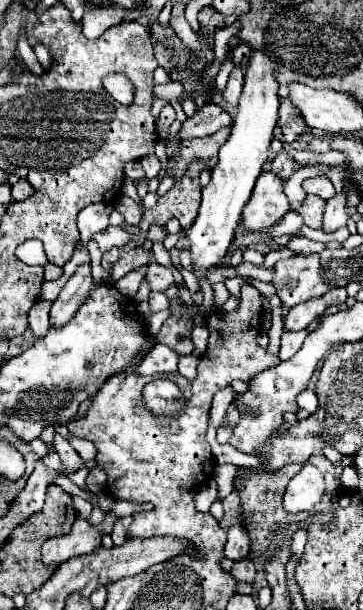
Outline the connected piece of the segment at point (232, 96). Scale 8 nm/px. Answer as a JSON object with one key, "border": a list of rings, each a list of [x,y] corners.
{"border":[[[234,67],[232,73],[230,73],[230,79],[228,79],[228,85],[222,93],[224,101],[232,107],[238,107],[238,97],[242,93],[242,87],[244,87],[244,69],[240,67]]]}

